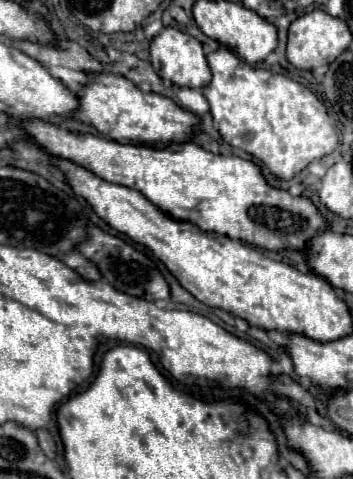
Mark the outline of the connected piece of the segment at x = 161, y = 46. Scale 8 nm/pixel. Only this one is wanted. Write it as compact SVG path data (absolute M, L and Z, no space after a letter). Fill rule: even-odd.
M164 27L152 41L150 41L150 61L156 67L156 73L174 85L180 87L202 87L210 81L210 67L206 63L206 55L198 39L188 33L178 31L176 27Z

